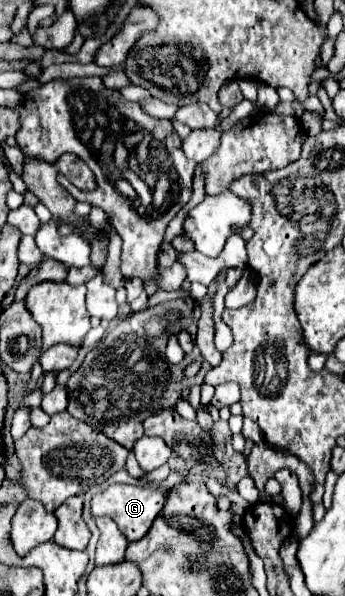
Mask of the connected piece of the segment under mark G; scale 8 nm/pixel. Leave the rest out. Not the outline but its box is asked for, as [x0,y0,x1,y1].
[90,483,166,541]

